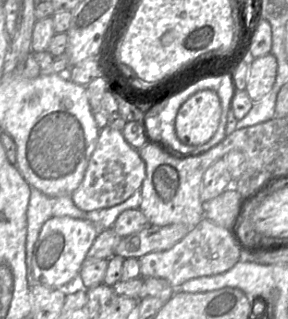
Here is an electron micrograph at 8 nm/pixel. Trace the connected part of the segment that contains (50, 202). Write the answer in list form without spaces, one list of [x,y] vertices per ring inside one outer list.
[[[32,188],[27,210],[26,266],[29,286],[35,285],[32,257],[34,246],[43,224],[53,217],[68,216],[88,219],[89,214],[79,209],[71,196],[51,197]]]

